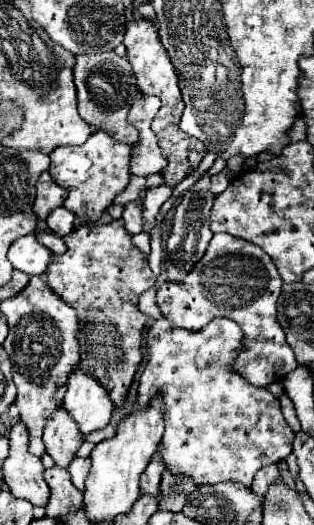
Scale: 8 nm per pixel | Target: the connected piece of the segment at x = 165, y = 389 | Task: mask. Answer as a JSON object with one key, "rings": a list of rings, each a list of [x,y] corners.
{"rings":[[[164,317],[158,319],[150,329],[148,329],[148,363],[146,369],[142,373],[140,379],[140,389],[138,389],[138,405],[142,405],[142,409],[148,407],[148,403],[152,401],[152,397],[162,397],[164,401],[164,437],[162,437],[162,461],[166,465],[166,469],[174,475],[186,475],[190,481],[194,481],[196,485],[214,485],[220,481],[236,481],[242,483],[246,487],[252,485],[252,479],[256,475],[258,469],[270,465],[270,463],[278,463],[282,459],[286,459],[292,453],[292,441],[294,441],[294,431],[288,427],[288,423],[282,417],[280,411],[280,403],[278,399],[268,391],[268,389],[260,389],[250,385],[244,377],[238,377],[236,373],[230,371],[230,363],[234,361],[234,357],[238,355],[238,351],[242,349],[242,331],[240,327],[232,321],[232,319],[214,319],[210,325],[206,325],[202,331],[184,331],[184,329],[172,329],[170,321],[166,321]]]}

